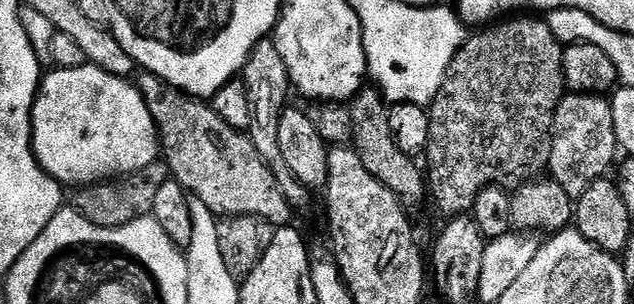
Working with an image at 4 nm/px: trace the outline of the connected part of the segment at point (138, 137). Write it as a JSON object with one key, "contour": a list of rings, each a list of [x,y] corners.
{"contour":[[[90,64],[72,70],[55,68],[52,71],[52,74],[42,75],[31,113],[31,146],[45,172],[68,187],[82,188],[132,174],[134,170],[149,168],[149,164],[160,161],[159,129],[138,85]]]}

